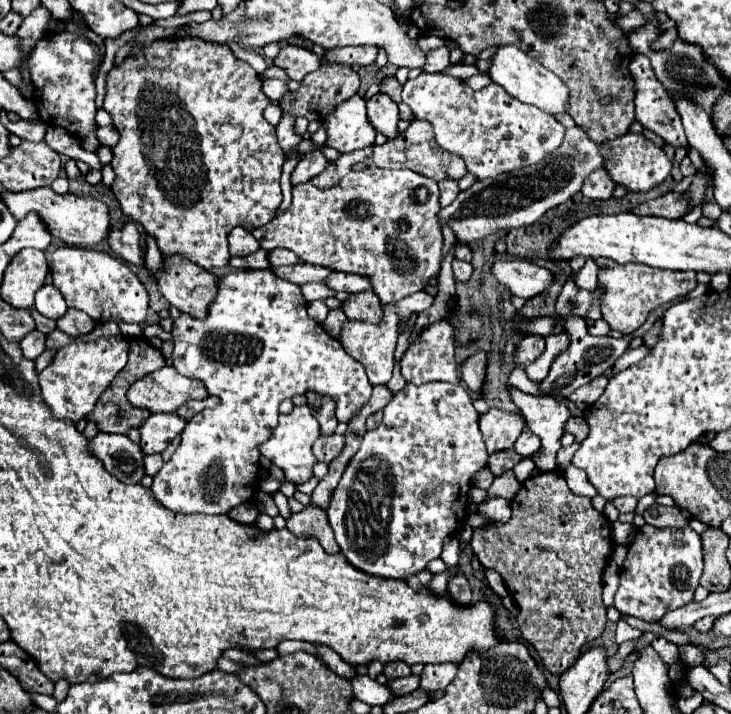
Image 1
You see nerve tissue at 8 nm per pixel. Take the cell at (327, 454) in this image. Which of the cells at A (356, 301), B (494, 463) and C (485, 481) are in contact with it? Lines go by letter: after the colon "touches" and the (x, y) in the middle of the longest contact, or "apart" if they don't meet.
A: apart
B: apart
C: apart

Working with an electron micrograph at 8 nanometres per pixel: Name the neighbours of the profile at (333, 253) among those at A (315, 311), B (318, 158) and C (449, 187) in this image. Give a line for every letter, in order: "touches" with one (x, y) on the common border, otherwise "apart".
A: apart
B: touches (302, 182)
C: touches (439, 195)

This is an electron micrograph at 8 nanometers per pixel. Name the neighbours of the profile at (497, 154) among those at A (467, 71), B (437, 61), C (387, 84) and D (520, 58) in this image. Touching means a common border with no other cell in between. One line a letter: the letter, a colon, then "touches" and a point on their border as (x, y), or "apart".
A: touches (454, 76)
B: touches (432, 72)
C: touches (401, 93)
D: touches (521, 100)

